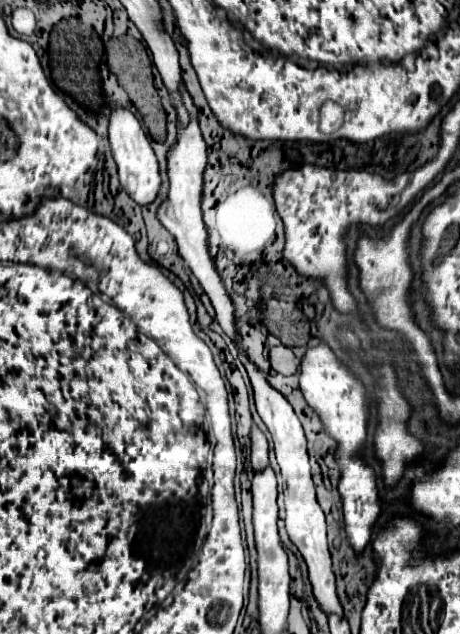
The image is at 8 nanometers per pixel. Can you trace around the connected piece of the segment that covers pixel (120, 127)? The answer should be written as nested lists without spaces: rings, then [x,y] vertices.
[[[110,105],[110,125],[108,125],[108,135],[110,135],[110,147],[114,161],[118,165],[118,175],[124,191],[138,203],[138,205],[148,205],[156,199],[158,189],[160,189],[160,173],[158,173],[158,161],[152,151],[152,145],[148,141],[148,135],[140,123],[140,119],[120,107],[120,105]]]

